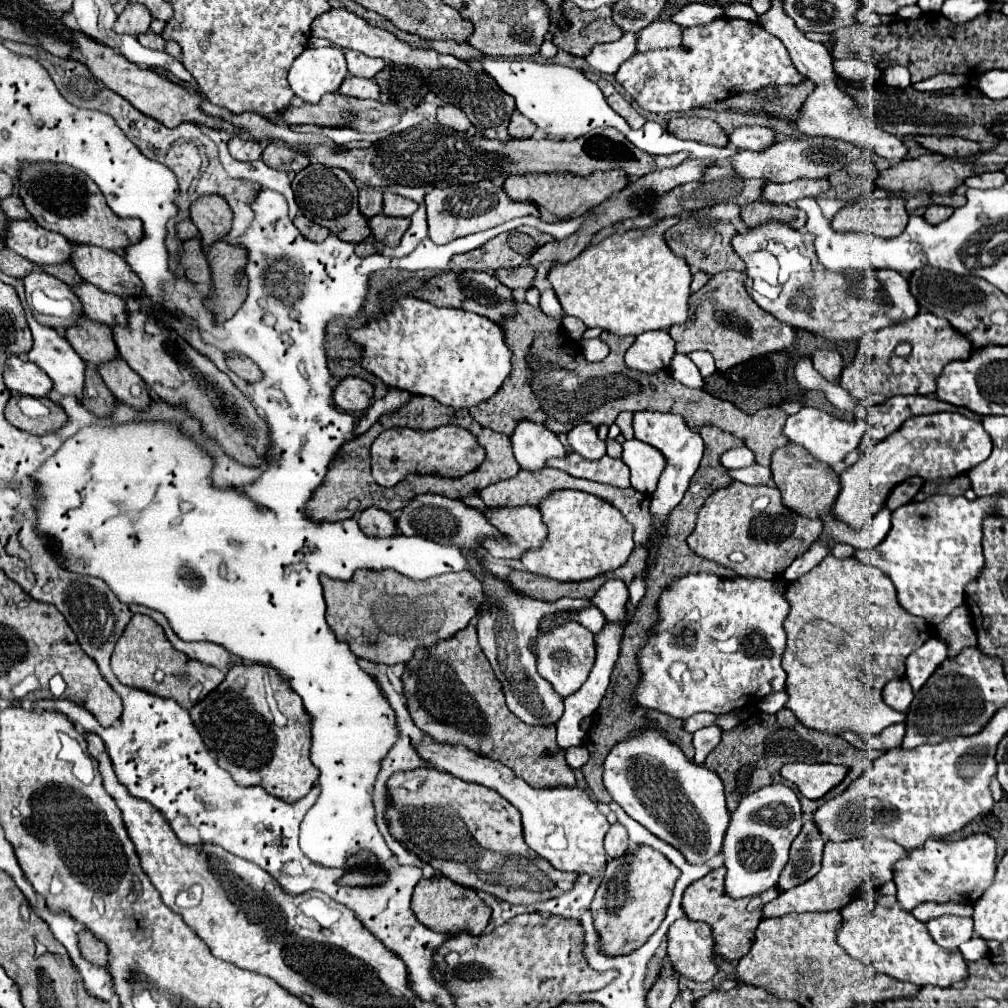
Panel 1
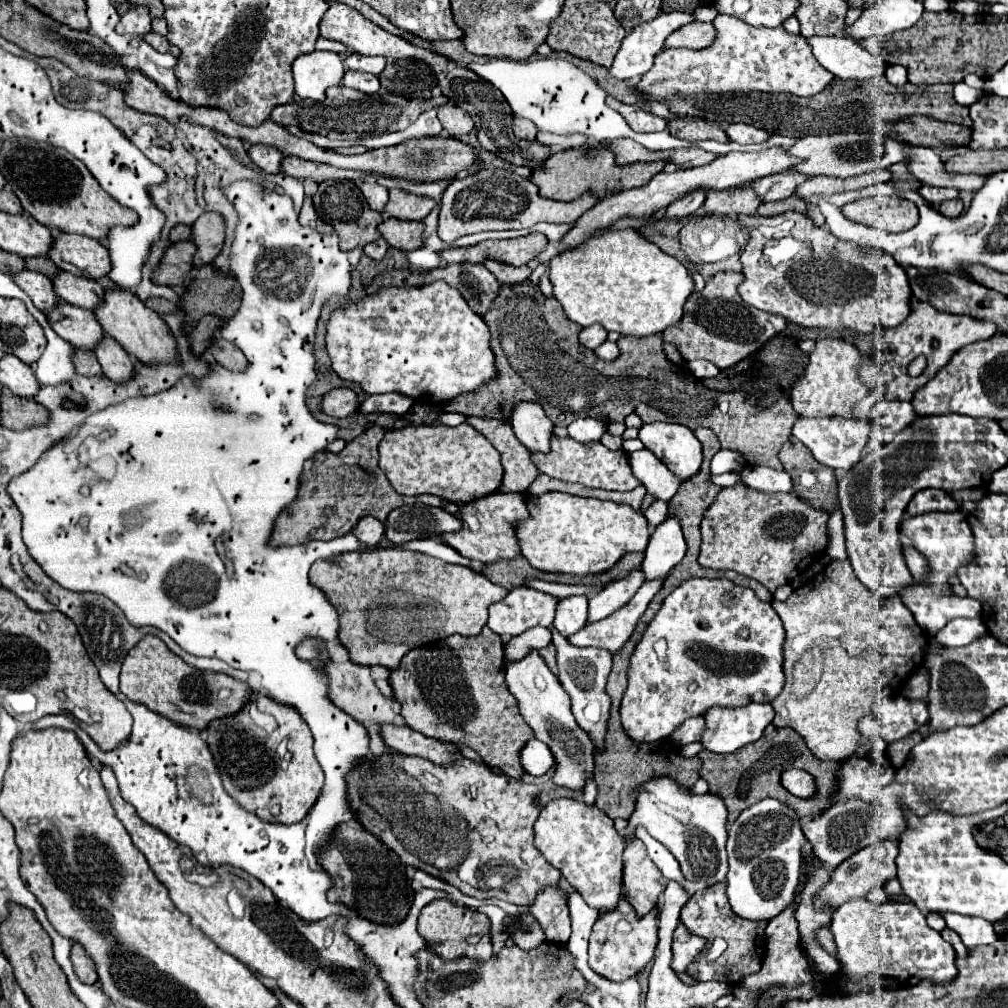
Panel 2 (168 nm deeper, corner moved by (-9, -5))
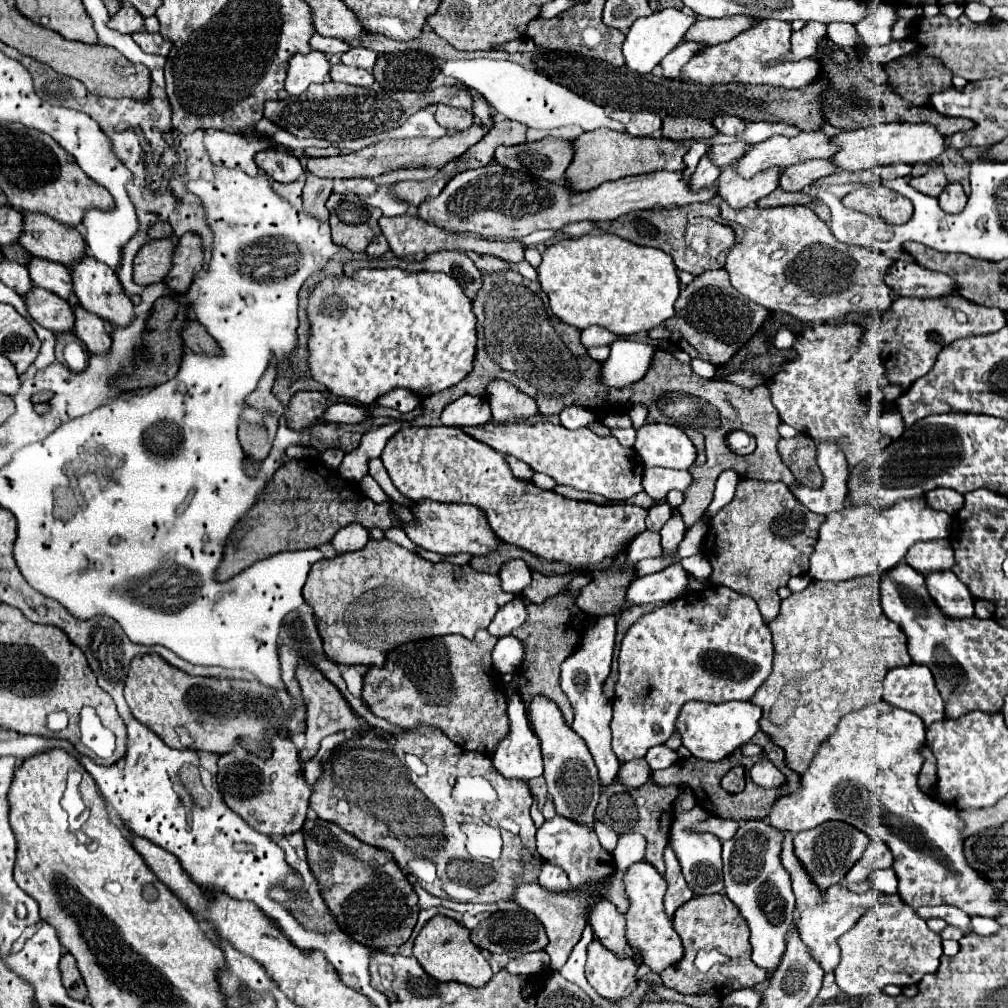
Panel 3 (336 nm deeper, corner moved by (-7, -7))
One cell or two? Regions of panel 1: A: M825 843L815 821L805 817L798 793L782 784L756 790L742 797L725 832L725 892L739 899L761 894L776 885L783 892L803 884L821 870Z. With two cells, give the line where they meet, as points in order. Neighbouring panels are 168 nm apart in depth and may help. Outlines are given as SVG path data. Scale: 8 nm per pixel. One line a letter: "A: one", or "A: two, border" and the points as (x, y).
A: two, border (805, 817), (798, 833), (790, 843), (788, 860), (780, 872), (778, 884)

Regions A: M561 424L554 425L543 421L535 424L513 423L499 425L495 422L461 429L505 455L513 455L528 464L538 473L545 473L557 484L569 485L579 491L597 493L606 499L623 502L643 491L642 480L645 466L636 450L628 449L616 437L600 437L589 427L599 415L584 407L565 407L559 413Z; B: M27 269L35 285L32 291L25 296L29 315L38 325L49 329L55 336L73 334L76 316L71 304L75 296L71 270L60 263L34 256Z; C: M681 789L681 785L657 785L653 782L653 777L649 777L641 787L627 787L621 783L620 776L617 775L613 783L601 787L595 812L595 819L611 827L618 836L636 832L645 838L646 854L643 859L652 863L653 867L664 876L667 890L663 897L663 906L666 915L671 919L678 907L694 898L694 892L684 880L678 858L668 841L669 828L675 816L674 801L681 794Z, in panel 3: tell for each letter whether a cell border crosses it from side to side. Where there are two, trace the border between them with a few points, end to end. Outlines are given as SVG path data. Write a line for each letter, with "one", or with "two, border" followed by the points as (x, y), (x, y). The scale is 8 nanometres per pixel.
A: two, border (561, 424), (571, 429), (588, 428)
B: two, border (35, 287), (39, 286), (70, 302)
C: two, border (668, 843), (662, 851), (664, 861), (663, 874)

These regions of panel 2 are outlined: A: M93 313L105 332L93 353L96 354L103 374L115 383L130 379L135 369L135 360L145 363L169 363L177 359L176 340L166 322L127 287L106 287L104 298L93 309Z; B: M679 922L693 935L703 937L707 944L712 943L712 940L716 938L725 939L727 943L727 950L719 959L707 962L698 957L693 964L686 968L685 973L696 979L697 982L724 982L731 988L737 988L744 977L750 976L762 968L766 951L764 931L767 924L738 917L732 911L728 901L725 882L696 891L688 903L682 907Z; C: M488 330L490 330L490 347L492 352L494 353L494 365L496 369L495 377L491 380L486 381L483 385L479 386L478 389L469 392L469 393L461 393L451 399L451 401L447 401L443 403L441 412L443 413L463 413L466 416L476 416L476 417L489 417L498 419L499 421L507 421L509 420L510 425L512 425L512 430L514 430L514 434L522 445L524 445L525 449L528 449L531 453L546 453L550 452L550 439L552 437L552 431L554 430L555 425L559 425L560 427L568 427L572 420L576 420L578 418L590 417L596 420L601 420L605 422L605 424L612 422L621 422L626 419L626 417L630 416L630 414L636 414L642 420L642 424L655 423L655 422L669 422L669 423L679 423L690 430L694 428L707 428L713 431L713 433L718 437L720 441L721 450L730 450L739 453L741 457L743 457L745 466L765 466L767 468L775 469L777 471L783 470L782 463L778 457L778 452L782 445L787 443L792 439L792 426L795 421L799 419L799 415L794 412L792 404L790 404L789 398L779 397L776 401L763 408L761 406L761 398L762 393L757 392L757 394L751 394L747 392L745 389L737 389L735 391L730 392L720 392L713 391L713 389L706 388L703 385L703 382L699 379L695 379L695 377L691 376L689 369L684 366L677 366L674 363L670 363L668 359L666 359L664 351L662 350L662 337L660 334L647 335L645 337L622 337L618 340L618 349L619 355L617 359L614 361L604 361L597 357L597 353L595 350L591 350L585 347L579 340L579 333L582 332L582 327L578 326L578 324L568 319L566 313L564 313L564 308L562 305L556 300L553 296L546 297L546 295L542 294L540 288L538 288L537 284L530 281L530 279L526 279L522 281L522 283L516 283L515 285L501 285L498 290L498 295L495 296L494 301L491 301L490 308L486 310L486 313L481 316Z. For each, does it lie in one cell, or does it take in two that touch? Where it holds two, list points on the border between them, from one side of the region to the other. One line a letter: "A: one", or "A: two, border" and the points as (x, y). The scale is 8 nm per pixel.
A: two, border (105, 334), (109, 334), (135, 359)
B: one
C: two, border (509, 419), (510, 410), (519, 400), (533, 400), (542, 407), (554, 425)

